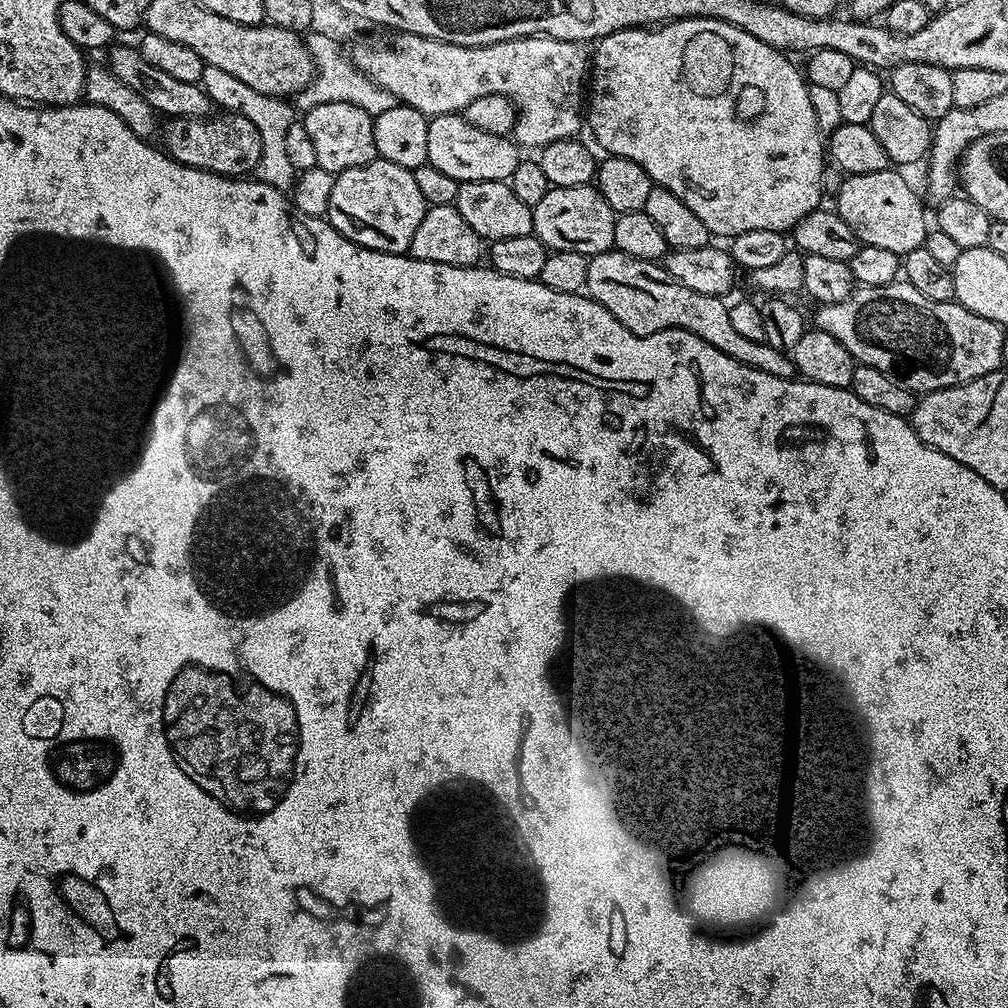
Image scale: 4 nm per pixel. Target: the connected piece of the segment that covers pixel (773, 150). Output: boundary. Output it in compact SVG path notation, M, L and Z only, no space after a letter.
M697 16L650 28L623 28L609 36L599 37L596 46L596 57L593 55L590 60L590 95L586 100L586 124L592 127L593 138L605 148L603 151L607 155L638 162L638 166L650 174L653 185L670 190L670 194L678 194L678 198L682 198L682 202L686 202L686 206L690 206L690 210L694 210L694 214L706 222L713 237L731 238L746 234L746 230L787 233L795 229L796 223L806 218L806 214L821 207L820 200L823 201L826 196L822 186L826 140L814 118L814 106L810 106L809 83L805 73L801 69L799 72L781 49L771 48L766 42L754 38L754 34L746 34L746 30L724 20Z

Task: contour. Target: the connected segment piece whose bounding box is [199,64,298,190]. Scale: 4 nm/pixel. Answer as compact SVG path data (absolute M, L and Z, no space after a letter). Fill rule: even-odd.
M205 64L199 85L217 109L235 110L239 115L250 118L250 122L254 122L254 127L258 130L258 138L262 138L262 158L258 158L255 179L281 190L291 189L296 183L298 173L286 154L286 130L290 130L290 126L297 119L297 109L287 99L270 94L258 94L258 90L246 86L246 82L234 78L234 74L226 74L226 70L218 70L218 66Z

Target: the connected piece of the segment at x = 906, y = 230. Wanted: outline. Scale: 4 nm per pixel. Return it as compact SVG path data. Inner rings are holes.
M895 171L845 175L841 189L834 195L834 211L854 230L861 245L894 250L894 254L904 257L910 250L924 247L930 224L924 221L924 208L915 190Z

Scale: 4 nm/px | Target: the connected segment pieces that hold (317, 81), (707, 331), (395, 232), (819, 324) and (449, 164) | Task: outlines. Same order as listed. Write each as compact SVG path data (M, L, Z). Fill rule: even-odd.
M309 31L306 36L308 49L316 64L316 75L301 92L296 93L294 104L297 109L307 110L314 106L322 106L326 102L350 102L350 106L362 106L366 114L375 118L386 114L386 110L396 107L398 101L394 94L390 94L390 90L382 90L378 82L362 74L362 70L356 68L351 55L345 49L344 52L340 49L340 44L334 37L316 31Z
M615 250L603 252L589 259L586 292L594 302L610 310L610 314L614 314L614 318L622 322L622 326L626 326L626 330L630 330L635 336L649 336L667 328L681 328L702 338L702 342L710 342L710 346L722 350L722 354L754 370L774 374L774 378L783 380L791 380L797 375L789 353L770 346L765 340L750 342L750 338L738 334L734 326L730 326L728 304L721 297L689 290L659 263L639 260L630 254L622 254Z
M377 158L366 166L354 166L345 172L335 173L335 178L326 217L328 223L333 224L347 240L358 246L366 246L379 252L407 253L410 242L414 242L414 233L418 231L424 213L430 207L422 198L422 190L418 190L418 182L414 182L413 169Z
M907 282L869 288L860 286L850 294L850 298L846 298L846 302L825 304L815 310L815 327L834 334L834 338L850 350L857 364L874 366L874 370L882 370L882 374L917 394L965 384L997 371L1003 365L1000 363L1004 360L1005 329L1001 325L966 310L966 306L957 304L955 300L930 302L930 298L918 294L918 290Z
M455 112L429 119L426 150L428 163L442 170L442 174L450 174L450 178L461 182L465 180L511 181L514 166L518 166L522 159L521 149L515 139L498 134L486 134L486 130L478 130L478 126L474 126L469 120L464 119L463 115Z

